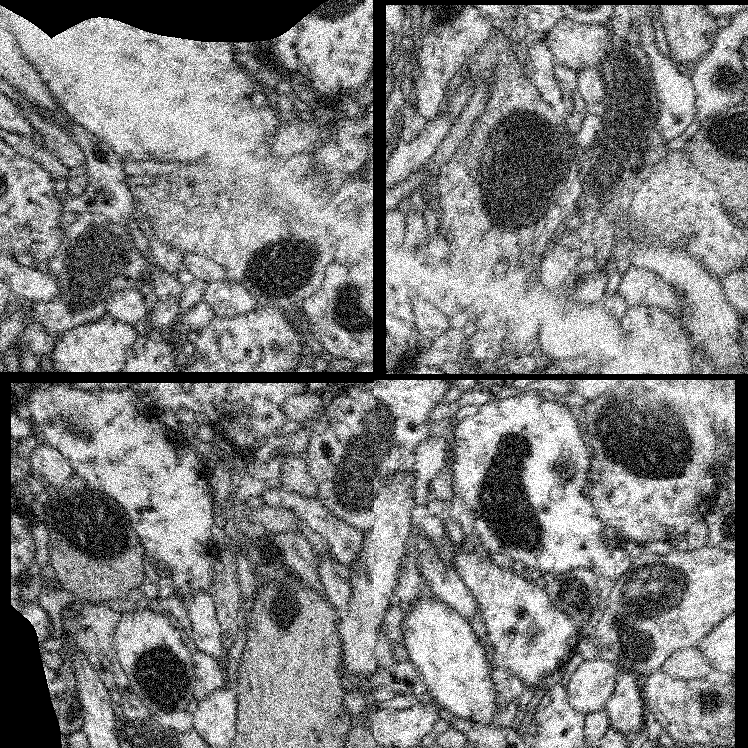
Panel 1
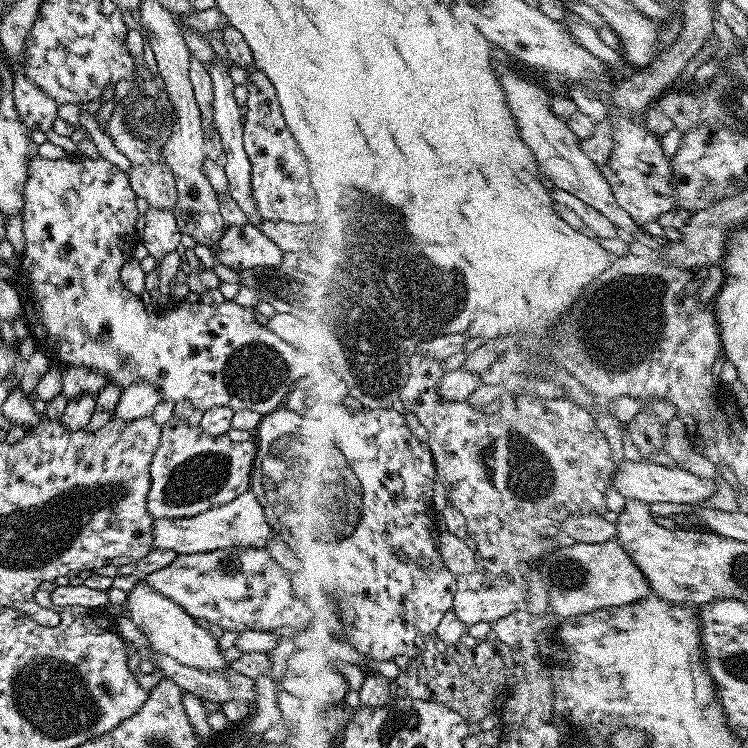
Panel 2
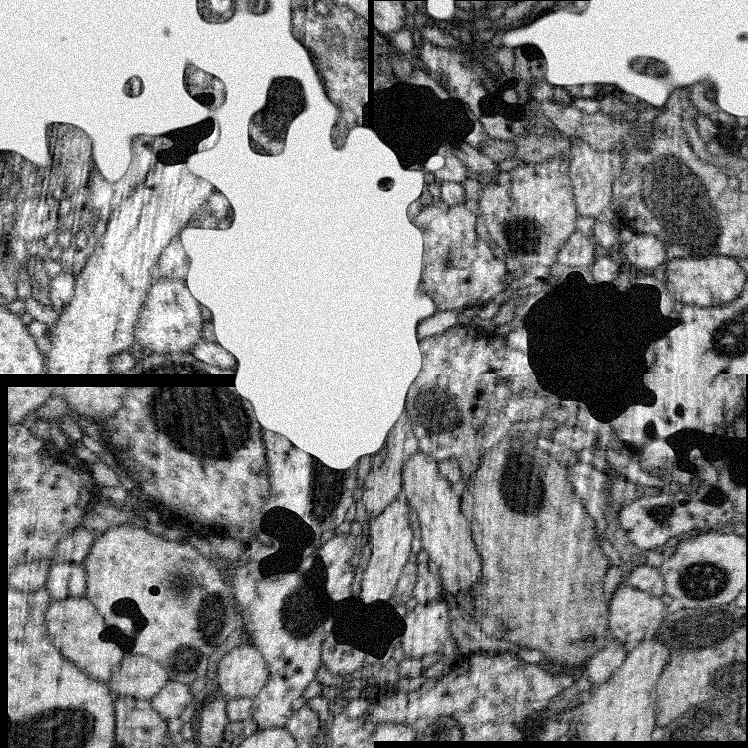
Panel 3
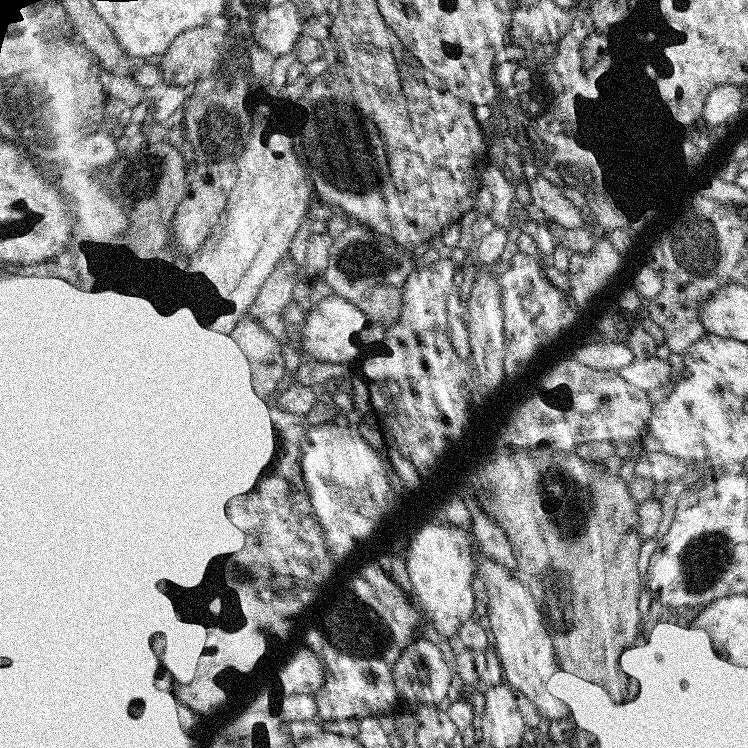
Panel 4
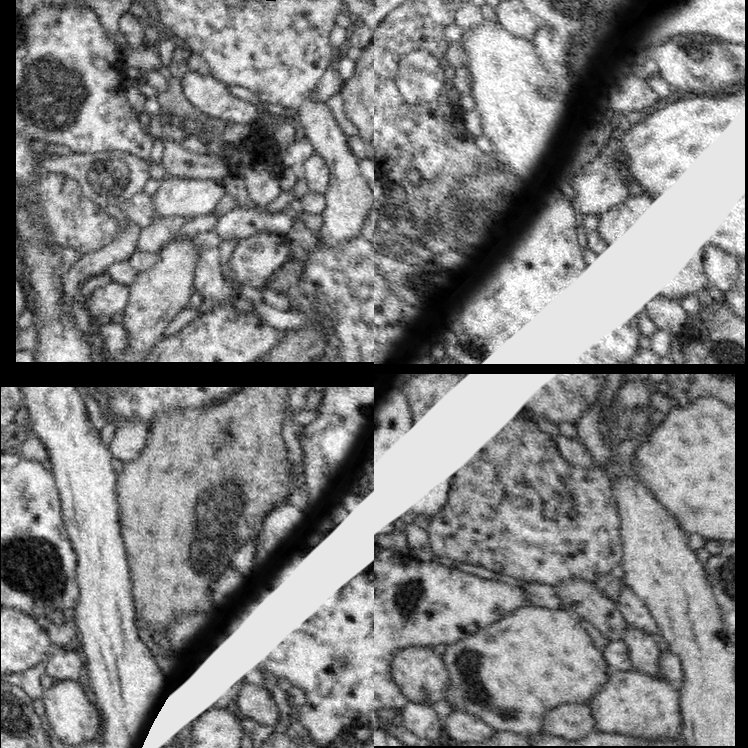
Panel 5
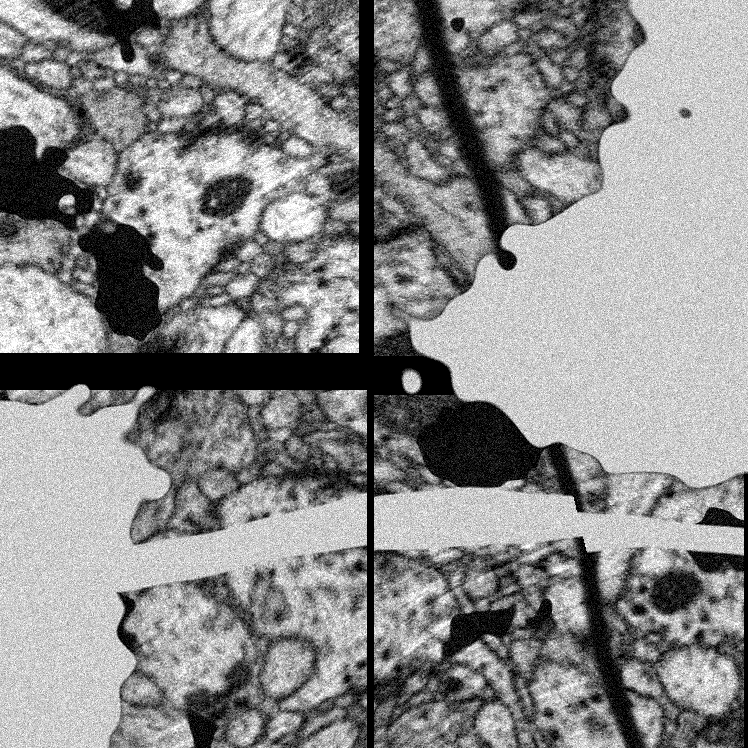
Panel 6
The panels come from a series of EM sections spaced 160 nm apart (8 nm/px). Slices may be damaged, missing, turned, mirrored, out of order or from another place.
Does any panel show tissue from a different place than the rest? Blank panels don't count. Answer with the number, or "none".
2

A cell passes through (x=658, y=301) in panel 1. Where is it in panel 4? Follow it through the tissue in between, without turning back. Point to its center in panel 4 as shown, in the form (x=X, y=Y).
(x=280, y=289)

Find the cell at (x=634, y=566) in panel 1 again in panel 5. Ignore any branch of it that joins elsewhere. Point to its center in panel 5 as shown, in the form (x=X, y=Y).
(x=540, y=655)

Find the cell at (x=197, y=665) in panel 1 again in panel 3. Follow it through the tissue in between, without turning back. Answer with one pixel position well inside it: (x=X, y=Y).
(x=645, y=577)

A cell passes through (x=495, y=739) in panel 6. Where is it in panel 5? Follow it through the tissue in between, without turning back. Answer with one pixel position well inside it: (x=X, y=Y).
(x=216, y=735)

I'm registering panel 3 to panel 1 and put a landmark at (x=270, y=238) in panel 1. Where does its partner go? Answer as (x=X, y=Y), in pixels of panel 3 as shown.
(x=515, y=187)

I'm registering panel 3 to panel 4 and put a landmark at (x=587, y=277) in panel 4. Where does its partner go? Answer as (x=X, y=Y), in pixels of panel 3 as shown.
(x=525, y=220)

